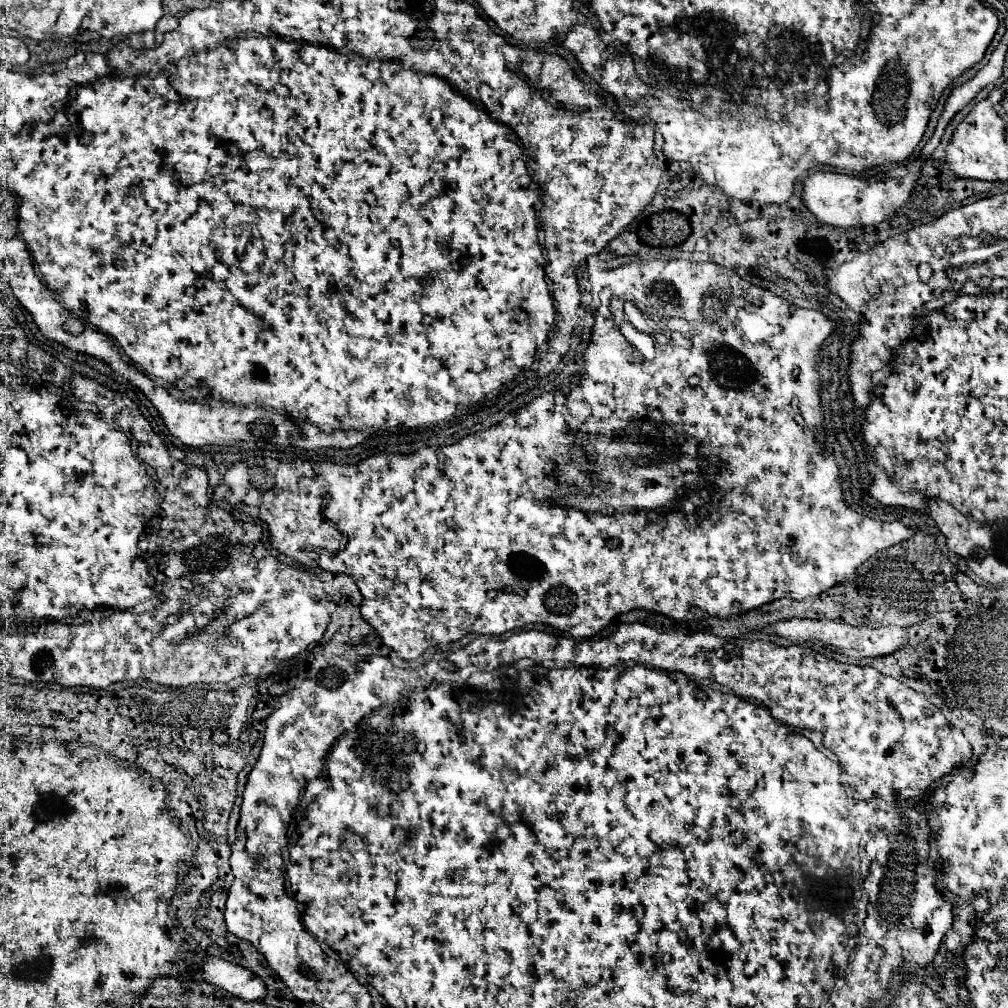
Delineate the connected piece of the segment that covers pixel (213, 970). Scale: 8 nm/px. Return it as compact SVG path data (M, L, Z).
M205 958L203 960L203 980L227 990L229 994L241 1000L261 1000L265 998L265 984L253 972L231 964L223 958Z

